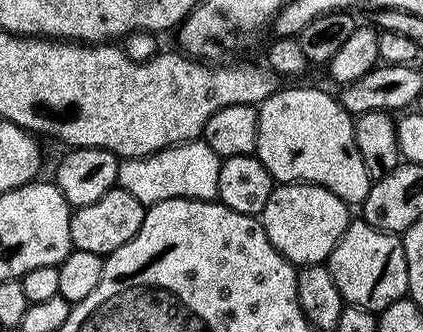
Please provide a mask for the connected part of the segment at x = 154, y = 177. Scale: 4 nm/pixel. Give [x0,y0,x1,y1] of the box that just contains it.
[118,140,221,206]

